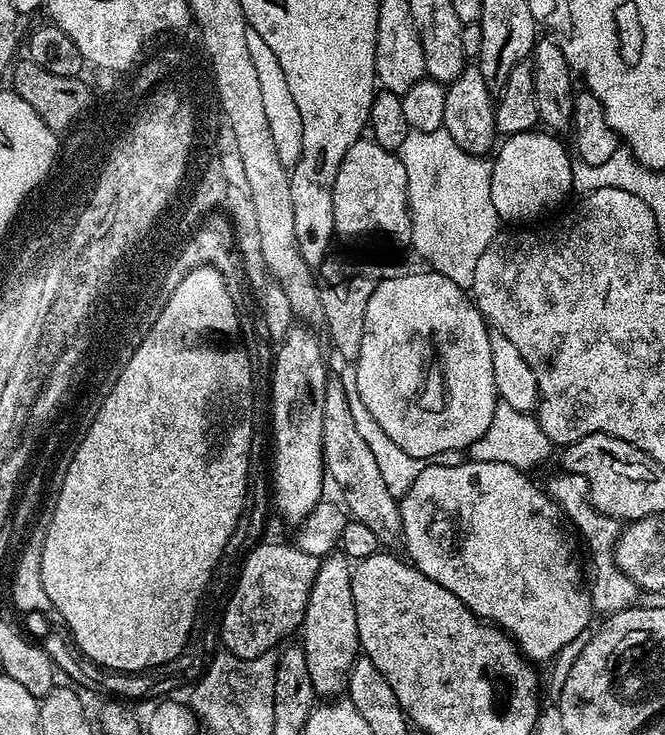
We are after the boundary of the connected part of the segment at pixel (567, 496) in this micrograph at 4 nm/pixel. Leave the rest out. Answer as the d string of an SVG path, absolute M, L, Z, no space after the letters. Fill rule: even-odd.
M557 471L557 476L552 476L546 483L546 491L556 505L564 513L567 523L588 543L588 556L592 559L592 572L590 576L590 591L592 594L592 606L597 613L600 612L624 612L631 604L638 600L636 583L616 564L616 539L622 531L621 521L614 520L600 513L589 500L588 480L578 474Z

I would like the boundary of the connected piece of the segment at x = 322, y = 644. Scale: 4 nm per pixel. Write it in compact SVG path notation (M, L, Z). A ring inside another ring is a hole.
M339 550L321 559L314 586L310 586L304 620L298 629L298 643L306 654L310 682L314 682L314 690L320 698L336 698L347 689L350 670L362 652L358 638L358 618L354 614L352 569L348 557Z

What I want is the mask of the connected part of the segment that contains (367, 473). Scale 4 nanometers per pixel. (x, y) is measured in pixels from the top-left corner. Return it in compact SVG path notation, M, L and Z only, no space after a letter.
M336 378L329 379L326 386L326 398L322 406L322 446L324 447L324 466L326 476L329 481L336 483L336 488L340 491L339 499L346 509L347 515L353 520L362 522L369 530L374 530L378 534L381 545L392 546L401 539L404 527L402 526L402 514L400 513L399 499L388 488L386 478L382 478L382 473L378 471L378 462L374 459L374 454L370 451L370 446L362 439L362 434L354 426L354 418L350 415L350 402L348 401L349 389L344 389L344 384Z

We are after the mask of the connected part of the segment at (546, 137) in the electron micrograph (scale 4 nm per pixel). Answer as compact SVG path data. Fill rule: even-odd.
M533 130L514 134L503 141L504 145L501 143L495 149L494 159L491 161L490 193L494 208L501 221L539 221L536 219L543 212L558 207L567 196L573 195L573 157L568 157L567 150L551 135L555 136L548 130Z

